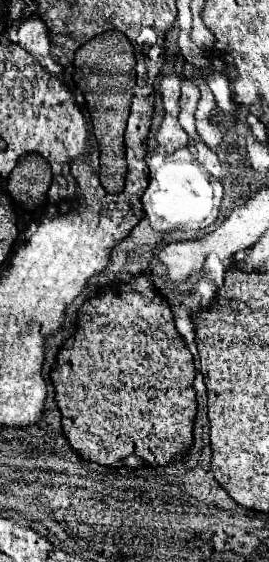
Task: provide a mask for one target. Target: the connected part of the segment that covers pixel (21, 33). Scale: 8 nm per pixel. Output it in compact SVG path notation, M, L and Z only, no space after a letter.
M36 17L22 19L22 25L18 29L18 45L32 55L46 57L50 53L50 39L44 21Z

